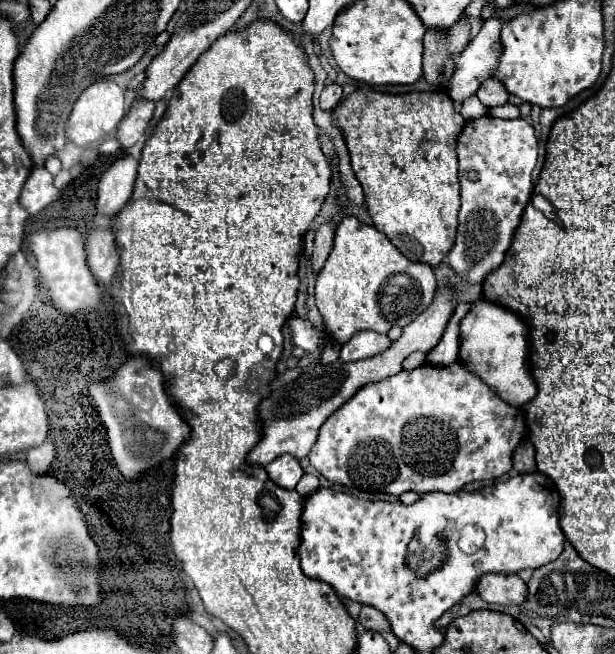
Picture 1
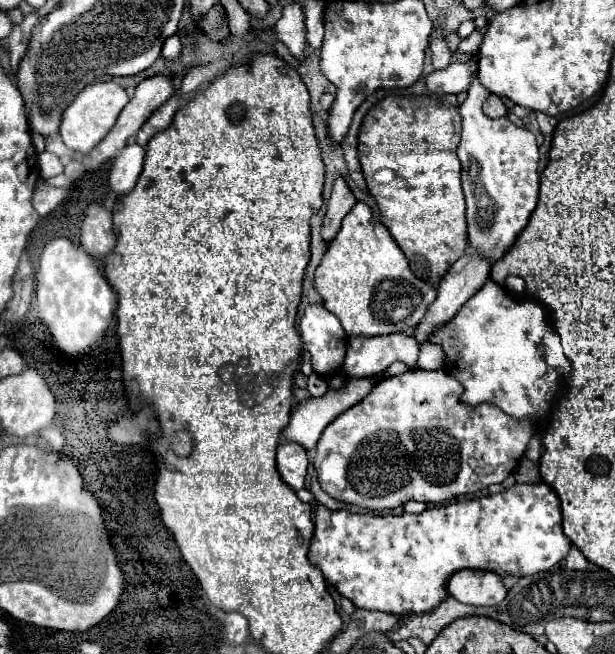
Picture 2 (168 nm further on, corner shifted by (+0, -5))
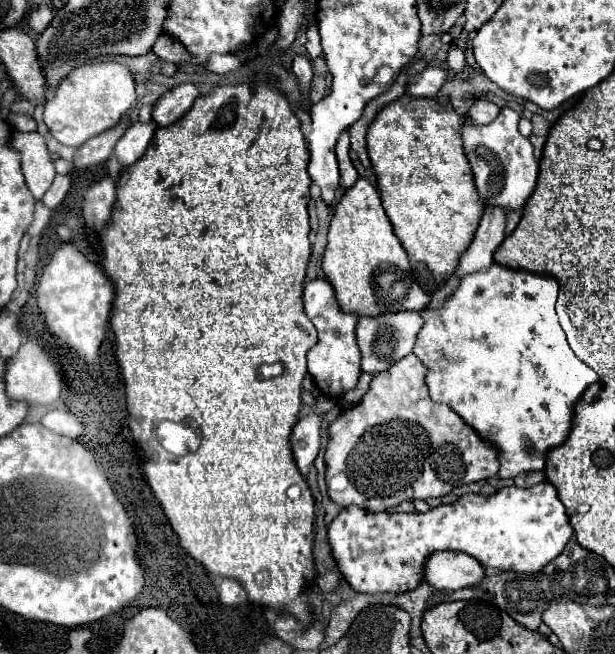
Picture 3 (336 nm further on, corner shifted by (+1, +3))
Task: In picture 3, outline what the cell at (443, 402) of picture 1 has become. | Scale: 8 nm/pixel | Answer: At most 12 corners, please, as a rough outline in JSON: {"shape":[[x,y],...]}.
{"shape":[[411,353],[327,429],[341,505],[387,511],[499,473]]}

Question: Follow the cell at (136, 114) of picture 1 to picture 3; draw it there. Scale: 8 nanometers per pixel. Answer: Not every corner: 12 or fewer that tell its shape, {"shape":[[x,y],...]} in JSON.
{"shape":[[193,83],[169,89],[153,105],[157,127],[181,119],[199,97]]}

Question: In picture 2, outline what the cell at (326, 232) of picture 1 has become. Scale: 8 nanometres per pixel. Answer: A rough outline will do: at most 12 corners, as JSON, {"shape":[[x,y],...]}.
{"shape":[[342,177],[334,181],[322,225],[324,241],[332,241],[356,197]]}

